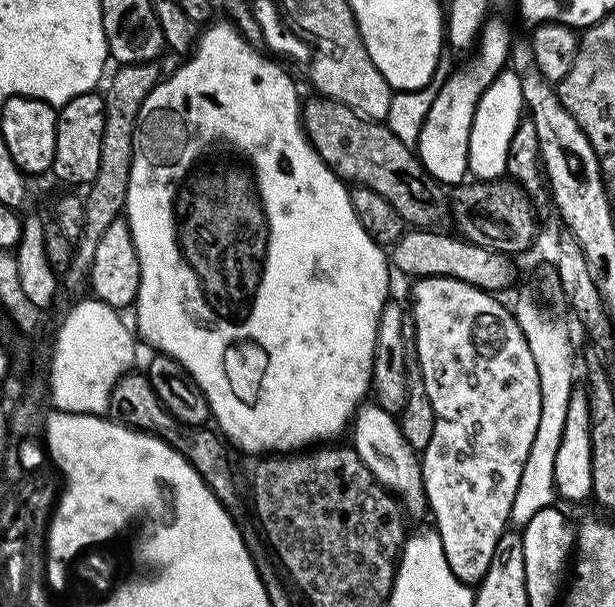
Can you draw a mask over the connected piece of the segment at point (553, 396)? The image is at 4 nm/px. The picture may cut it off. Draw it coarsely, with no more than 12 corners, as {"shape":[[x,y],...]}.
{"shape":[[525,296],[514,318],[539,370],[540,418],[510,521],[557,498],[555,454],[573,391],[566,326]]}

